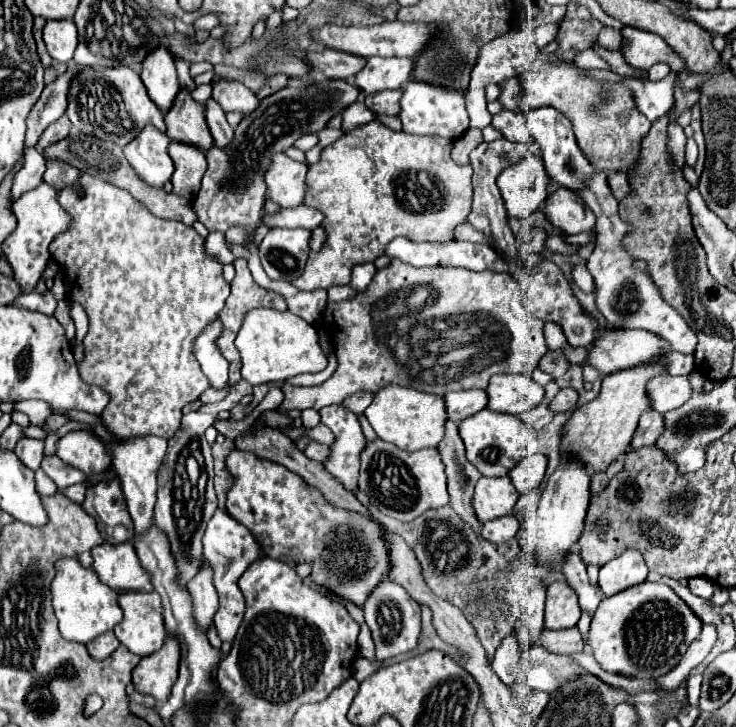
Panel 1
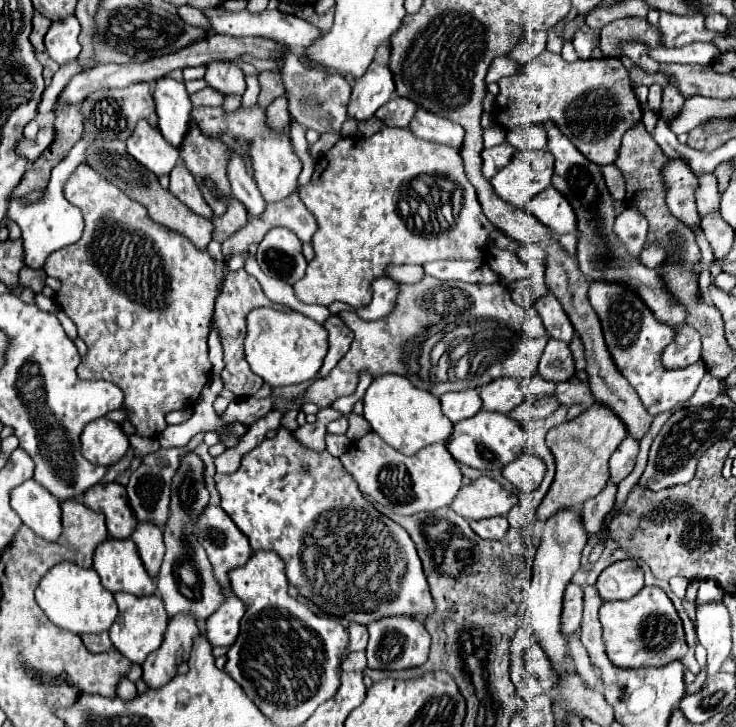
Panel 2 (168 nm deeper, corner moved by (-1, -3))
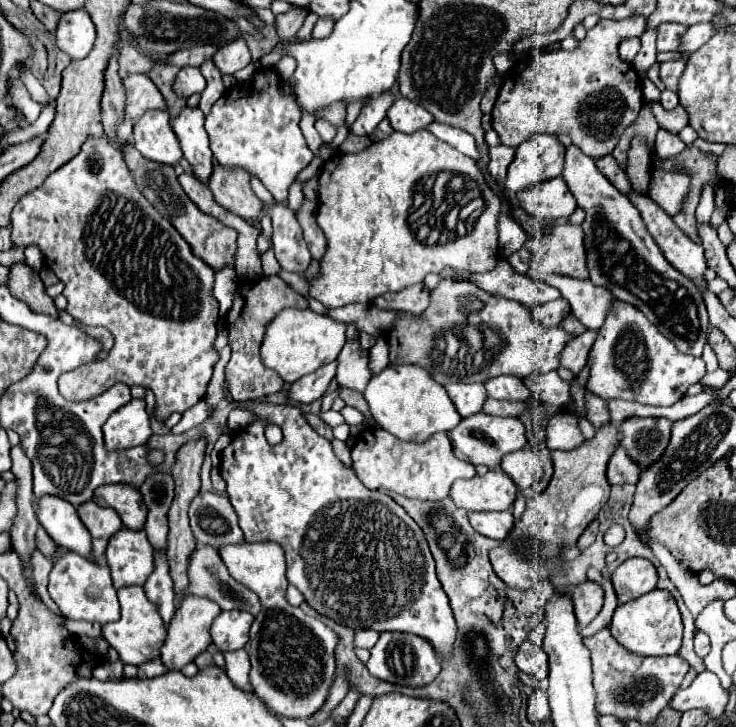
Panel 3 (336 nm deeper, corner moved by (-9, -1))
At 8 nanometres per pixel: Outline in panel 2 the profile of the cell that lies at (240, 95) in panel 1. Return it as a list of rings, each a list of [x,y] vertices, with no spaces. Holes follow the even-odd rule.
[[[213,61],[207,65],[205,73],[207,85],[215,87],[223,95],[243,95],[245,75],[241,67],[233,61]]]

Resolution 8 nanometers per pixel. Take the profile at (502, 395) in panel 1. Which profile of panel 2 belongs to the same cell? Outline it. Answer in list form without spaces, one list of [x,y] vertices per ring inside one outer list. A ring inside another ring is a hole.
[[[495,379],[493,383],[485,385],[479,389],[481,399],[483,399],[483,409],[487,411],[497,411],[507,415],[513,407],[521,405],[525,395],[521,391],[521,383],[517,379]]]

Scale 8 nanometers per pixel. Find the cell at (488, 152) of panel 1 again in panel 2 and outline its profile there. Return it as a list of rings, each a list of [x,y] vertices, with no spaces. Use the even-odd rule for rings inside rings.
[[[501,143],[497,147],[483,149],[483,153],[481,153],[481,157],[483,157],[483,177],[493,179],[493,175],[497,175],[497,171],[511,161],[513,153],[515,153],[515,147],[511,147],[509,143]]]

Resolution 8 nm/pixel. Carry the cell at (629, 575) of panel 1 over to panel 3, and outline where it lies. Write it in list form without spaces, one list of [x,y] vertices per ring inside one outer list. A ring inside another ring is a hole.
[[[627,559],[623,561],[611,575],[615,593],[619,603],[627,603],[631,599],[637,599],[657,585],[657,571],[651,561],[647,559]]]

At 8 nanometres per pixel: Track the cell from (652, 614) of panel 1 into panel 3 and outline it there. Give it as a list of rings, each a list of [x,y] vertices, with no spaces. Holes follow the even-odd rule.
[[[653,589],[629,603],[619,603],[611,619],[611,635],[635,655],[675,655],[681,649],[683,623],[677,603],[669,591]]]

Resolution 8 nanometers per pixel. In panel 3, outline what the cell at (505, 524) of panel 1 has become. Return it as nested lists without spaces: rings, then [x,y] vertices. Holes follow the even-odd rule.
[[[511,511],[469,513],[469,521],[481,535],[485,535],[489,539],[505,539],[515,525]]]

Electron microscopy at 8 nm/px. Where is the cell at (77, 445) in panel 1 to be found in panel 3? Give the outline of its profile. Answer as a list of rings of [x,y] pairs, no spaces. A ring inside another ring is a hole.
[[[131,399],[127,405],[117,409],[103,425],[103,439],[107,451],[145,445],[149,437],[149,415],[145,411],[145,401],[139,399]]]

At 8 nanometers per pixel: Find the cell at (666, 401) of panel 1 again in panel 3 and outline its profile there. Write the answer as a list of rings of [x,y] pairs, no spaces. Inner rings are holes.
[[[615,299],[597,341],[589,353],[591,375],[587,389],[601,399],[629,399],[643,405],[673,405],[685,391],[703,379],[705,363],[691,355],[681,355],[673,341],[663,337],[651,321],[633,305]]]

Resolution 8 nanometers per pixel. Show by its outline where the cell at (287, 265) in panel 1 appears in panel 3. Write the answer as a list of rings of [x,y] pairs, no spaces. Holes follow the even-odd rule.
[[[279,201],[265,203],[263,213],[269,215],[271,223],[273,223],[273,251],[275,251],[275,257],[277,257],[281,269],[289,271],[289,273],[303,273],[309,267],[311,253],[303,241],[303,231],[295,219],[295,213],[285,203],[279,203]]]

